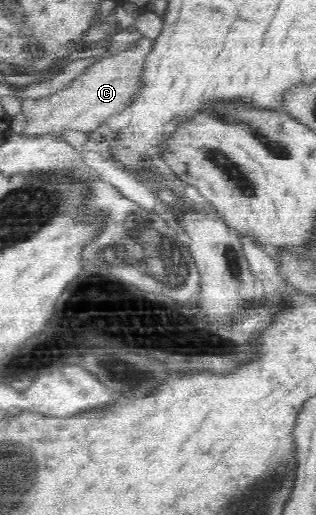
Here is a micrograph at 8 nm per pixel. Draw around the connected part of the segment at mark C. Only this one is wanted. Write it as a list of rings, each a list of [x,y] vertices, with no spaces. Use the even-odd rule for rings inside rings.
[[[143,36],[130,50],[90,65],[69,87],[41,99],[23,98],[18,113],[22,115],[23,130],[18,135],[26,138],[61,136],[68,130],[89,134],[105,125],[107,119],[124,110],[132,92],[138,88],[142,63],[152,46],[152,39]]]

